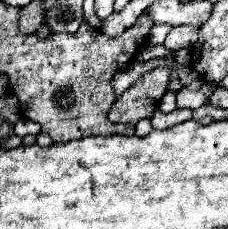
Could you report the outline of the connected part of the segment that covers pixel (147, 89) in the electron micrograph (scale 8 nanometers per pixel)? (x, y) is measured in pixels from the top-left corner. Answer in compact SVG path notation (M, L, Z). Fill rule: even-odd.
M156 67L144 73L134 85L130 85L108 111L112 123L132 123L136 125L144 117L152 117L166 93L170 81L170 71L166 67Z

